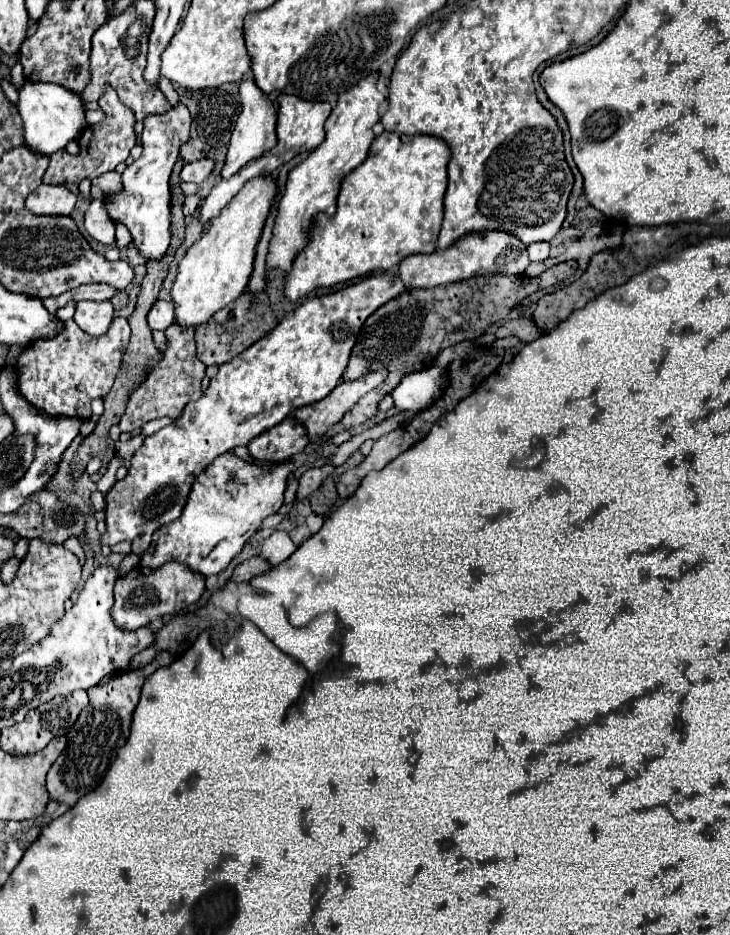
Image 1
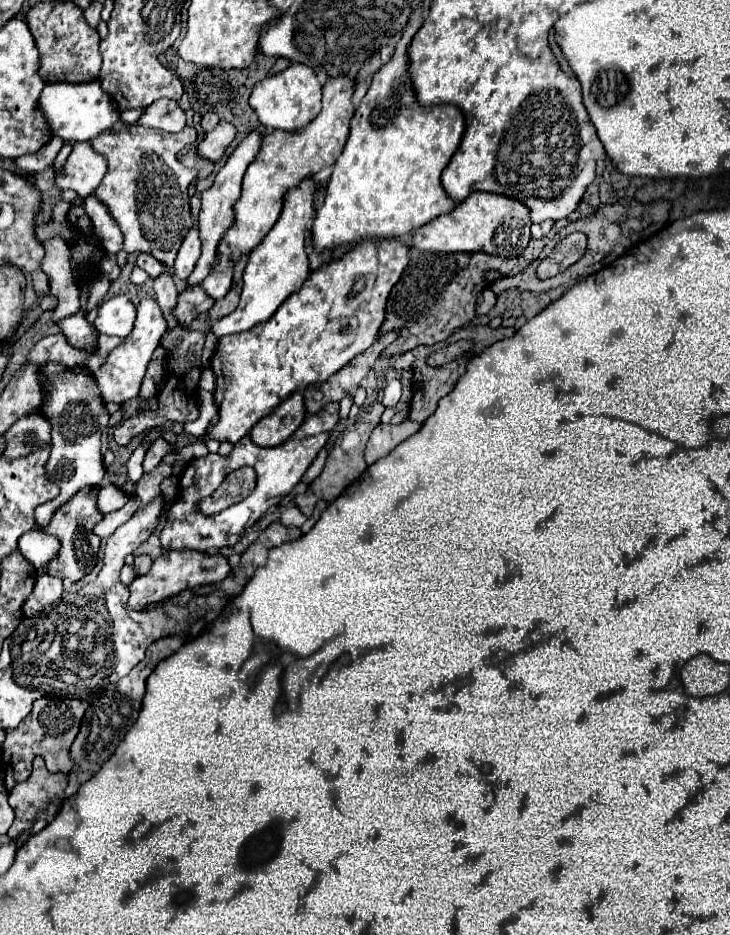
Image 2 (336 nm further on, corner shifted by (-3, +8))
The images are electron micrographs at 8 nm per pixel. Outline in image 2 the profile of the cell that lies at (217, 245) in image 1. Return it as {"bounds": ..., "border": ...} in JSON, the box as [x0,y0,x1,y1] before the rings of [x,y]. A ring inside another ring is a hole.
{"bounds":[201,77,353,301],"border":[[[337,77],[337,81],[327,81],[323,85],[323,109],[315,117],[313,125],[305,129],[305,133],[281,133],[279,129],[273,131],[271,135],[263,137],[261,151],[255,157],[255,161],[249,165],[245,177],[243,177],[243,191],[237,203],[233,205],[235,221],[223,235],[217,247],[217,259],[211,265],[209,277],[201,283],[203,291],[219,301],[225,297],[231,289],[233,281],[233,267],[235,261],[241,255],[251,253],[263,237],[271,231],[275,225],[281,205],[283,205],[283,195],[287,189],[297,187],[307,175],[319,173],[323,167],[335,165],[347,135],[349,135],[349,121],[353,117],[353,105],[351,105],[351,93],[353,93],[353,81],[345,81],[345,77]]]}

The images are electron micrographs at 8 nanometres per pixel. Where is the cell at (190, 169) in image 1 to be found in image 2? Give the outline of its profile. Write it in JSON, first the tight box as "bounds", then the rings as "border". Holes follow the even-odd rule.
{"bounds":[197,121,235,163],"border":[[[219,121],[219,125],[213,131],[209,131],[197,145],[197,153],[211,163],[219,163],[233,139],[235,139],[235,127],[227,121]]]}

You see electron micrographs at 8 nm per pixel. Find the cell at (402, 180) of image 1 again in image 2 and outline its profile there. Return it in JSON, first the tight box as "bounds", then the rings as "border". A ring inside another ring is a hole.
{"bounds":[311,9,465,251],"border":[[[419,9],[413,11],[411,23],[403,33],[403,39],[397,43],[397,51],[393,59],[381,67],[381,71],[373,77],[373,83],[363,97],[361,105],[357,107],[351,119],[351,133],[349,139],[335,163],[331,173],[325,201],[315,213],[311,237],[313,249],[333,251],[333,247],[343,247],[349,243],[357,243],[365,237],[379,237],[379,239],[397,239],[411,231],[417,231],[425,223],[433,221],[439,215],[451,213],[455,203],[445,195],[441,187],[441,173],[451,161],[453,153],[459,147],[459,141],[465,131],[465,119],[461,111],[453,105],[437,105],[437,107],[421,107],[415,101],[413,85],[407,77],[407,45],[417,33],[421,25]]]}

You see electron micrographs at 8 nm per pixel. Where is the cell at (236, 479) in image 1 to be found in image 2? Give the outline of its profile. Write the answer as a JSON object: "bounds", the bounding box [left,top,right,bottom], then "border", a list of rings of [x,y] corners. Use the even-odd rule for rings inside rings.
{"bounds":[161,403,339,553],"border":[[[333,403],[333,405],[327,405],[321,413],[307,415],[305,421],[301,423],[301,427],[297,429],[297,433],[293,433],[293,437],[289,437],[279,447],[269,447],[269,449],[259,447],[251,441],[251,437],[243,437],[235,445],[235,449],[225,457],[217,455],[217,453],[209,453],[201,459],[193,459],[181,477],[181,499],[175,501],[173,507],[167,511],[167,525],[161,531],[161,547],[165,551],[169,551],[169,549],[195,549],[195,551],[203,551],[203,553],[211,551],[211,549],[233,547],[239,541],[239,537],[243,535],[245,527],[251,527],[271,507],[279,505],[281,499],[293,491],[293,487],[301,481],[303,473],[313,463],[317,453],[325,447],[337,421],[339,421],[339,403]],[[245,465],[249,465],[257,471],[255,491],[247,499],[243,499],[241,503],[231,505],[217,515],[203,515],[197,509],[199,501],[203,497],[209,497],[231,471],[245,467]],[[189,473],[193,475],[191,483],[189,483]]]}

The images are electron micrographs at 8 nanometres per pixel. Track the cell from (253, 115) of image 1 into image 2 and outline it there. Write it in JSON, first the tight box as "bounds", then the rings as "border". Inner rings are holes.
{"bounds":[189,129,261,285],"border":[[[251,129],[247,133],[247,137],[237,145],[237,149],[227,157],[225,165],[219,169],[217,177],[215,177],[215,183],[201,193],[201,213],[199,213],[199,233],[201,233],[201,243],[203,243],[203,251],[201,251],[201,257],[195,265],[195,271],[189,275],[189,285],[199,285],[203,281],[203,277],[209,275],[209,269],[211,269],[211,263],[215,259],[215,251],[217,251],[217,243],[219,239],[223,237],[223,233],[227,231],[227,227],[233,223],[233,203],[239,199],[241,195],[241,181],[243,181],[243,175],[249,167],[249,163],[257,157],[259,149],[261,149],[261,131],[259,129]]]}

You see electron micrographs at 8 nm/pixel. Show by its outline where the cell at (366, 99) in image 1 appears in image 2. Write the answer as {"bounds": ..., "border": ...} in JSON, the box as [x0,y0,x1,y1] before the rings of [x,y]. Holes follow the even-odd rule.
{"bounds":[211,177,317,337],"border":[[[305,177],[301,185],[285,193],[283,209],[277,223],[261,241],[261,245],[249,255],[249,261],[243,273],[243,293],[241,293],[239,307],[233,311],[233,315],[223,317],[211,327],[211,331],[217,337],[229,335],[229,333],[241,333],[251,329],[257,323],[267,321],[289,295],[301,289],[301,285],[309,277],[309,261],[305,253],[305,231],[309,229],[309,223],[315,215],[315,205],[313,205],[315,193],[317,193],[317,181],[313,177]]]}

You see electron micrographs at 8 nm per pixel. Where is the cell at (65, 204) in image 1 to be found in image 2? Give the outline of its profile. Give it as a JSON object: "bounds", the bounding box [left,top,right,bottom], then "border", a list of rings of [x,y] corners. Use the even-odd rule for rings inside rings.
{"bounds":[55,143,107,197],"border":[[[75,143],[63,169],[55,175],[55,185],[65,191],[73,189],[81,197],[89,197],[107,173],[107,163],[101,155],[93,153],[89,143]]]}

